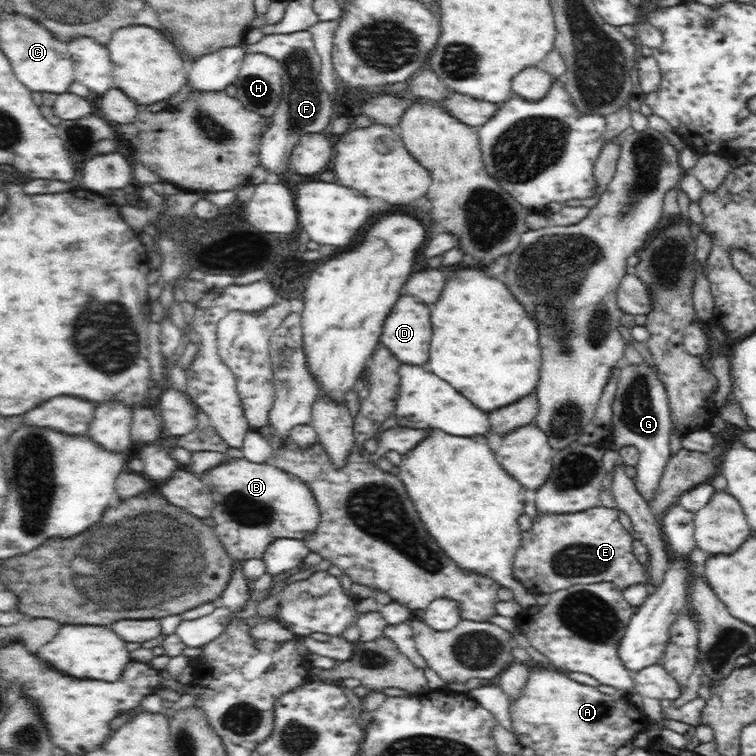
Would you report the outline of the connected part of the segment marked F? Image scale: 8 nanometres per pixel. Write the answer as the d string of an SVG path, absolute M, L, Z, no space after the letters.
M309 31L265 34L261 40L246 45L246 54L262 53L274 58L282 67L282 92L274 114L268 118L268 130L260 139L260 164L270 172L284 172L289 156L302 133L327 132L332 125L332 101L320 81L321 58Z

